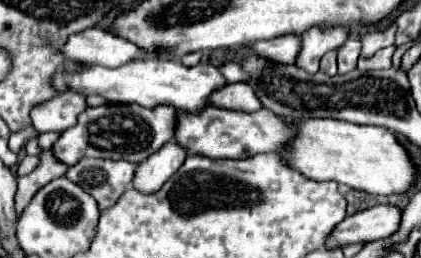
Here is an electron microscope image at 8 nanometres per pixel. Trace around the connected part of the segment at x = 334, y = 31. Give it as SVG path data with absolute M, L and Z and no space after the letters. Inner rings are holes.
M314 28L304 32L300 38L302 38L302 50L298 52L296 66L298 68L302 66L306 72L316 74L322 54L344 44L348 38L348 30L346 28L328 28L328 30Z

